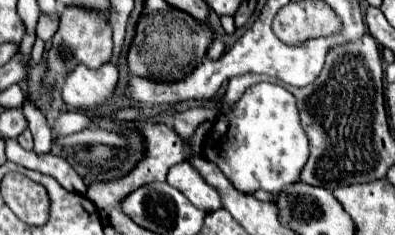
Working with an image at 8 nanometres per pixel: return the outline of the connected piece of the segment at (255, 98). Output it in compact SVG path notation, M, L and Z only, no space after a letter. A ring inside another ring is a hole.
M257 83L249 87L231 109L219 113L215 121L215 129L223 129L223 135L219 137L219 153L217 157L207 157L207 159L213 161L225 173L225 177L231 181L231 185L235 185L237 191L245 195L253 195L257 189L281 193L285 187L299 183L303 165L309 159L309 143L299 123L295 97L285 87L275 83Z

